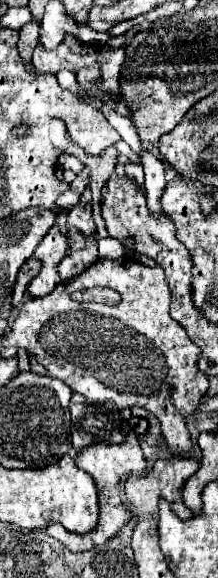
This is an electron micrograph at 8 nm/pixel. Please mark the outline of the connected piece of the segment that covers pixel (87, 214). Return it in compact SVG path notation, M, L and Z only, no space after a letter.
M74 205L74 207L68 211L68 225L80 229L80 231L86 233L88 237L94 237L96 225L94 225L94 221L92 221L92 211L90 211L90 207L82 209L80 205Z

